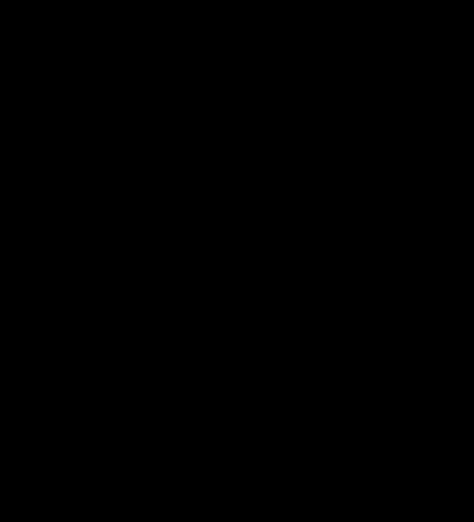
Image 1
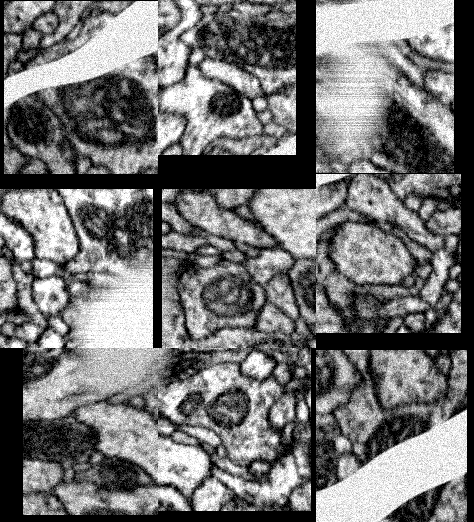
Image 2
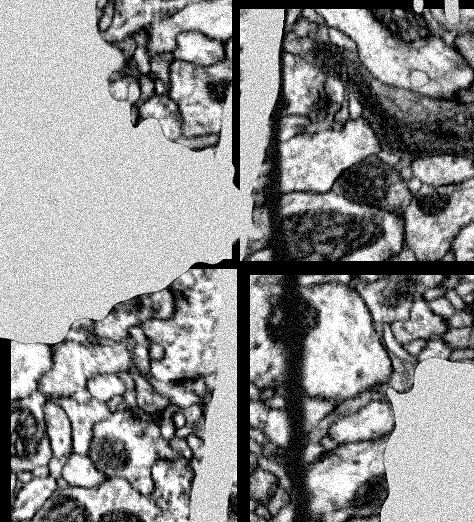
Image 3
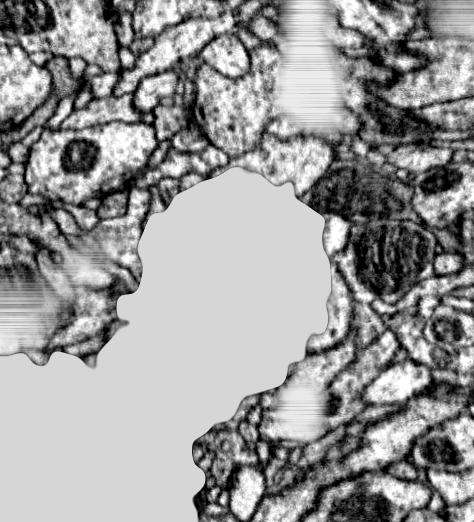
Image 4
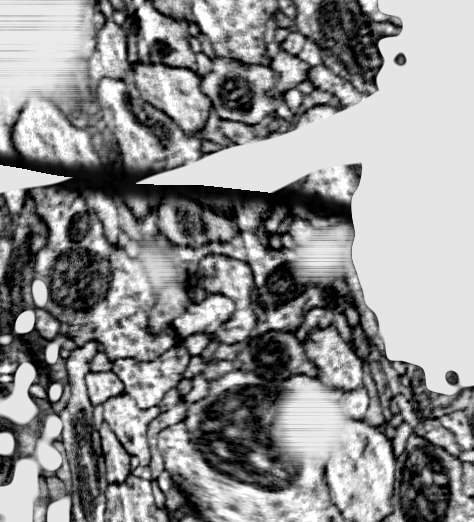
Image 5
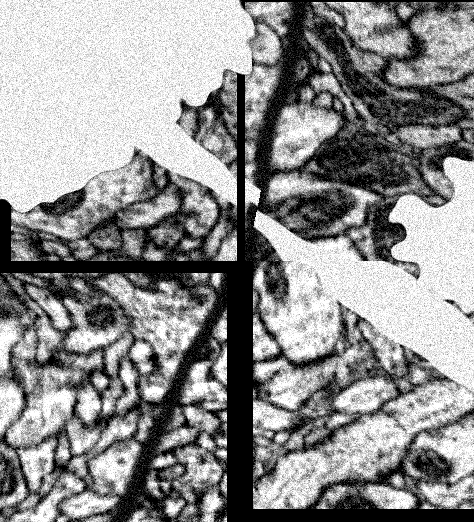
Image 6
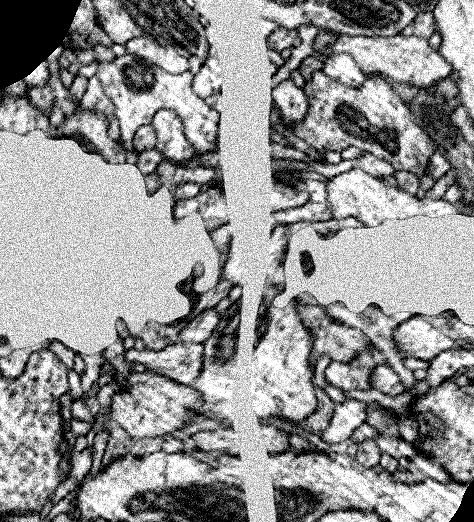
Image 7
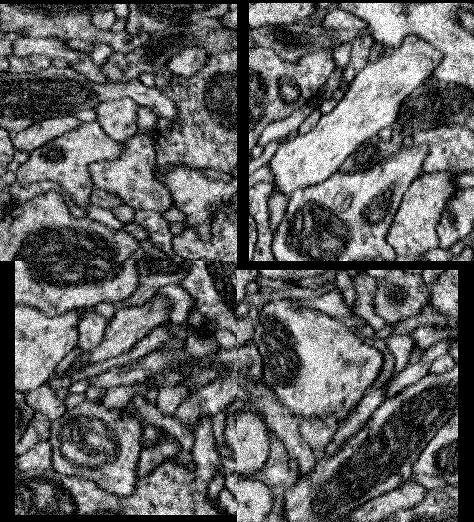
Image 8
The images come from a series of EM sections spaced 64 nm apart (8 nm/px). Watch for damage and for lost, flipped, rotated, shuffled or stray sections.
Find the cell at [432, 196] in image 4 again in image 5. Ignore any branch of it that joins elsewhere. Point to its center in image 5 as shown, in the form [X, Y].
[177, 92]

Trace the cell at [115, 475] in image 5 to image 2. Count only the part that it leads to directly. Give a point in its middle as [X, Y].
[248, 85]

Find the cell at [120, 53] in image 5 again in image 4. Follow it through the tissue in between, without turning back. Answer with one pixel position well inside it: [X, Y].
[417, 159]

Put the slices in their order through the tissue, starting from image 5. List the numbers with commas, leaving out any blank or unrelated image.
5, 8, 2, 7, 3, 6, 4

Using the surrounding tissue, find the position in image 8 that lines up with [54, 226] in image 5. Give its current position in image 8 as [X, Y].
[298, 63]

